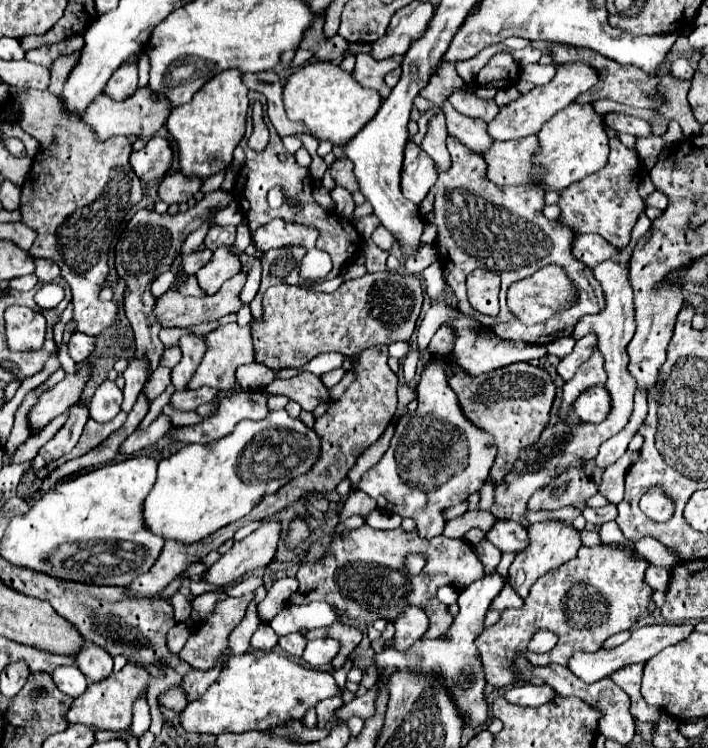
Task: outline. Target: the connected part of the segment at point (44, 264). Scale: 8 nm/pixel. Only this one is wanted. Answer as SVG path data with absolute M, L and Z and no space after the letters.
M35 259L33 263L35 263L35 275L41 281L49 283L55 277L59 277L59 269L57 269L57 265L53 265L53 261L49 261L49 259Z

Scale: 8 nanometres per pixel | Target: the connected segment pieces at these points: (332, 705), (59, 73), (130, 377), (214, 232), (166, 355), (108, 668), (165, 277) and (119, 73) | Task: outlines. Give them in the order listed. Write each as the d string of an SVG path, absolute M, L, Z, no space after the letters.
M333 695L333 697L327 697L323 701L317 703L317 723L319 725L327 725L331 719L333 719L333 709L341 707L343 705L343 699L341 695Z
M75 51L71 55L63 55L59 59L53 61L51 65L51 83L49 83L49 93L53 93L55 97L63 95L63 85L71 73L71 69L77 65L77 59L81 57L81 51Z
M133 357L129 359L129 365L127 369L123 371L123 377L125 377L125 389L123 389L123 405L121 409L125 413L131 411L131 407L135 405L137 401L137 395L141 393L141 385L147 381L149 377L149 359L147 357Z
M211 227L205 237L205 245L211 251L233 243L235 243L235 227Z
M171 345L171 347L165 347L165 351L159 359L159 365L165 365L165 367L173 369L173 365L177 365L179 359L181 359L181 349L177 345Z
M85 641L77 653L77 667L87 677L87 681L99 681L113 671L113 657L105 653L99 645Z
M167 271L167 273L163 273L155 283L153 283L153 287L151 287L151 293L153 293L153 297L157 299L157 297L161 297L165 291L169 291L171 289L171 285L175 283L175 275L171 273L171 271Z
M129 63L119 67L111 79L107 81L103 95L111 97L113 101L125 101L137 91L137 63Z

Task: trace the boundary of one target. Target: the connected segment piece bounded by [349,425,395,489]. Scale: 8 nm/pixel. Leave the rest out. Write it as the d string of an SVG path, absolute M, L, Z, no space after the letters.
M389 425L389 427L385 429L383 437L381 437L379 441L375 441L369 449L365 449L365 453L361 455L361 459L353 465L353 469L349 471L349 479L351 479L351 483L353 483L353 489L355 489L357 481L361 479L361 475L363 475L367 469L371 469L371 467L383 457L383 453L385 453L387 447L389 447L389 441L391 441L391 437L393 437L393 431L395 431L395 425Z

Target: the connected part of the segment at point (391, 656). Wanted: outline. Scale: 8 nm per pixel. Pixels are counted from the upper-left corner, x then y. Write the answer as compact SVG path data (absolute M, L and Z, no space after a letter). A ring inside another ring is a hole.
M499 573L485 575L483 579L477 579L473 585L465 587L459 593L459 613L453 617L453 623L449 629L437 637L437 639L417 639L407 651L399 649L387 649L385 653L374 655L373 664L378 667L397 669L397 671L409 671L417 675L429 675L435 679L441 679L443 687L449 691L453 703L459 709L459 715L465 721L465 727L483 727L489 721L487 701L485 701L485 667L479 657L479 649L475 647L475 639L481 635L485 613L489 609L489 603L497 593L503 589L505 581ZM429 661L433 661L433 669L429 671Z

